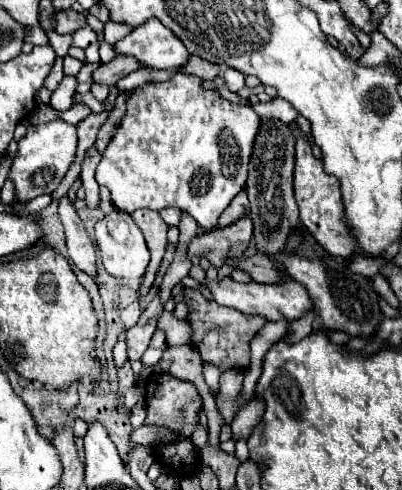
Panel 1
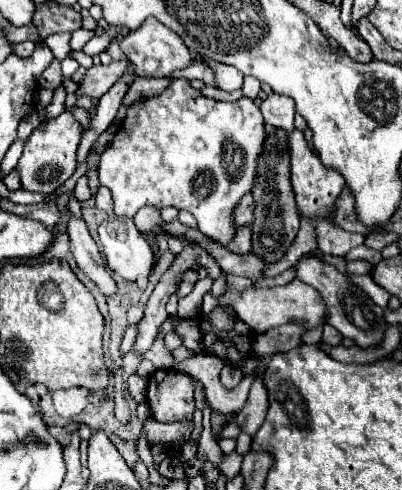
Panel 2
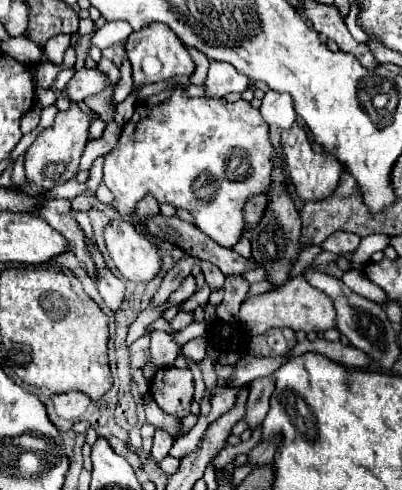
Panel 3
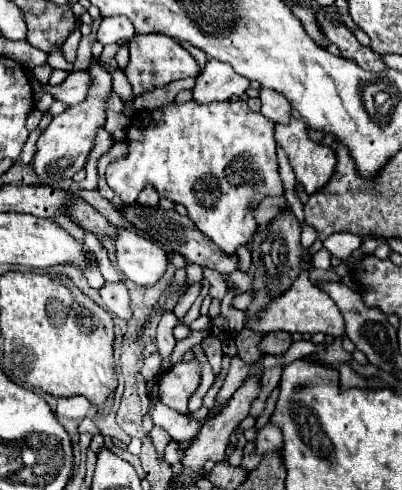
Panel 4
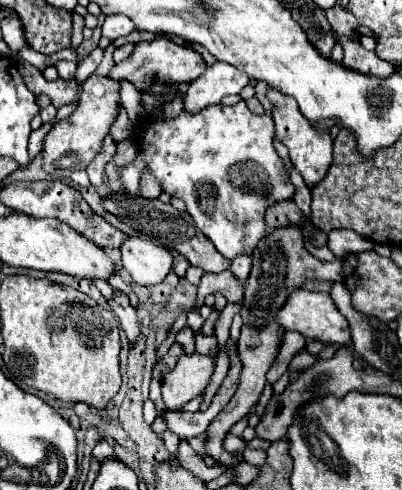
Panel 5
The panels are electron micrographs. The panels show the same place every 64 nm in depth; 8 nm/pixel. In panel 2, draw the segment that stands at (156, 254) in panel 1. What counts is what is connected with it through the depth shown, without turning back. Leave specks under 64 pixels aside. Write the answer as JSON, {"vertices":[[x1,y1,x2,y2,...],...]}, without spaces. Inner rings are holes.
{"vertices":[[142,206,136,216,134,216,134,224,140,232,144,232,150,240,150,244,154,242,156,238,156,224,162,224,162,218,160,218,160,210,154,208,154,206]]}

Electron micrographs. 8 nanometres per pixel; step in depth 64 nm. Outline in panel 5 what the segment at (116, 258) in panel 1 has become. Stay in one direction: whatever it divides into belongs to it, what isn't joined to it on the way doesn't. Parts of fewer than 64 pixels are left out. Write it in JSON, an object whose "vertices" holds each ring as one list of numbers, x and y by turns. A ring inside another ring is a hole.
{"vertices":[[128,238,120,250,122,266,140,286,160,284,174,266,174,256,150,240]]}

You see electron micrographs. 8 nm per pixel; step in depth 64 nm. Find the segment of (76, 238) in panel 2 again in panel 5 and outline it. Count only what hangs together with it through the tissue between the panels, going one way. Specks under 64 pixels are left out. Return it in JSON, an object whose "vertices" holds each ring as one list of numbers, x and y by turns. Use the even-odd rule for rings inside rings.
{"vertices":[[116,290,114,298,112,298,112,300,108,300,108,302,110,302,112,312,114,312,114,314,116,314,116,318,120,320,120,324,122,324,122,328,124,328,124,332,126,332,128,342,130,342,130,344,136,344,136,340,140,338,140,334,142,334,142,332,140,332,140,322,138,322,136,310,130,306,128,296]]}

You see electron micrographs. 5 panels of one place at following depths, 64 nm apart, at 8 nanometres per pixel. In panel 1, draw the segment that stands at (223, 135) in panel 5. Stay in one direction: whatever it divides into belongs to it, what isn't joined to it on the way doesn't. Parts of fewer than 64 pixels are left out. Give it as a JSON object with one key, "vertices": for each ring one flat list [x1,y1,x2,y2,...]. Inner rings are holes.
{"vertices":[[178,72,168,82,144,84,134,90,120,128,102,152,102,160,96,168,96,182,110,190,118,210,132,214,138,208,160,212,162,208,174,206,188,212,204,232,212,232,218,228,218,218,224,208,244,190,260,116,248,104,234,104,214,90,204,90,200,82,198,76]]}

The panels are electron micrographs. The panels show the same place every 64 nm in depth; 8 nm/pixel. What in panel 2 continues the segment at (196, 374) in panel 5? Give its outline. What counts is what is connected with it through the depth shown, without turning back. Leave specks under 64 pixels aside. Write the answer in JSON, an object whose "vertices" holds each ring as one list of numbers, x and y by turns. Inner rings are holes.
{"vertices":[[156,370,156,374,148,378,148,402,158,422,190,420,194,412,192,392,192,378,182,372]]}

